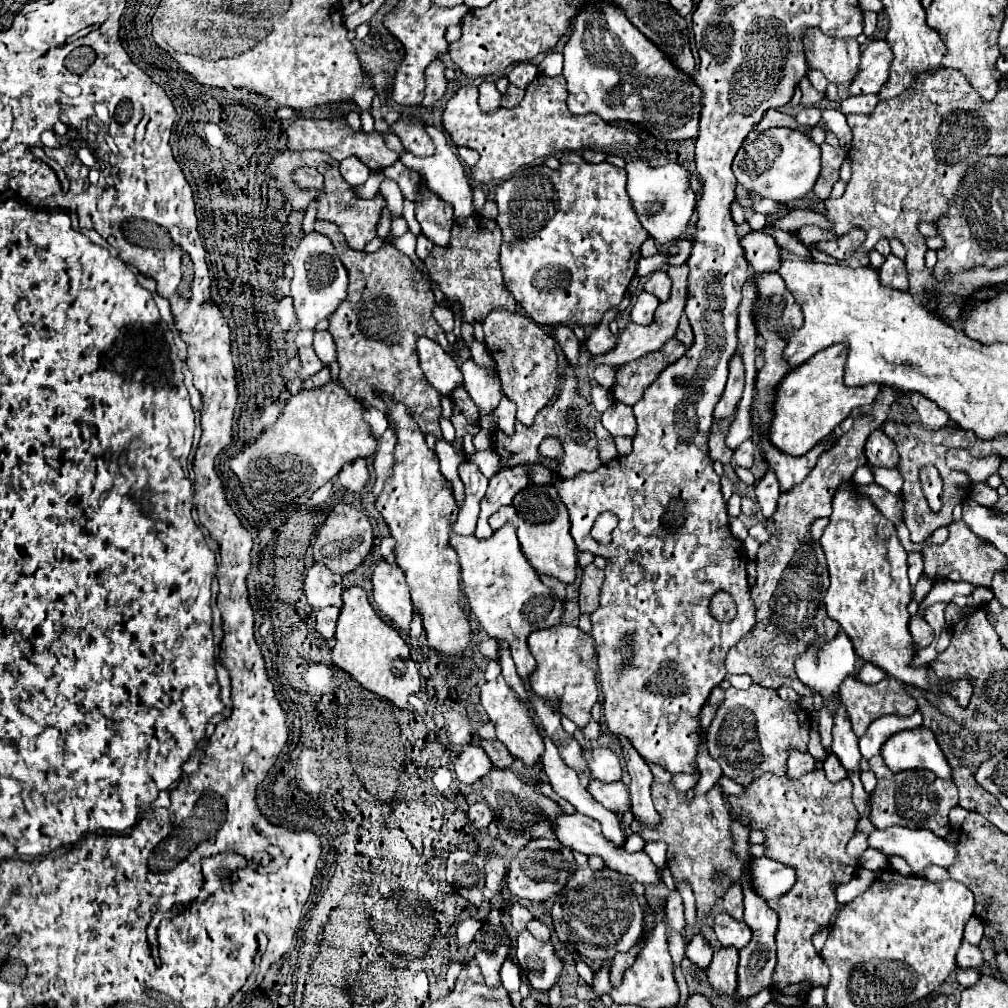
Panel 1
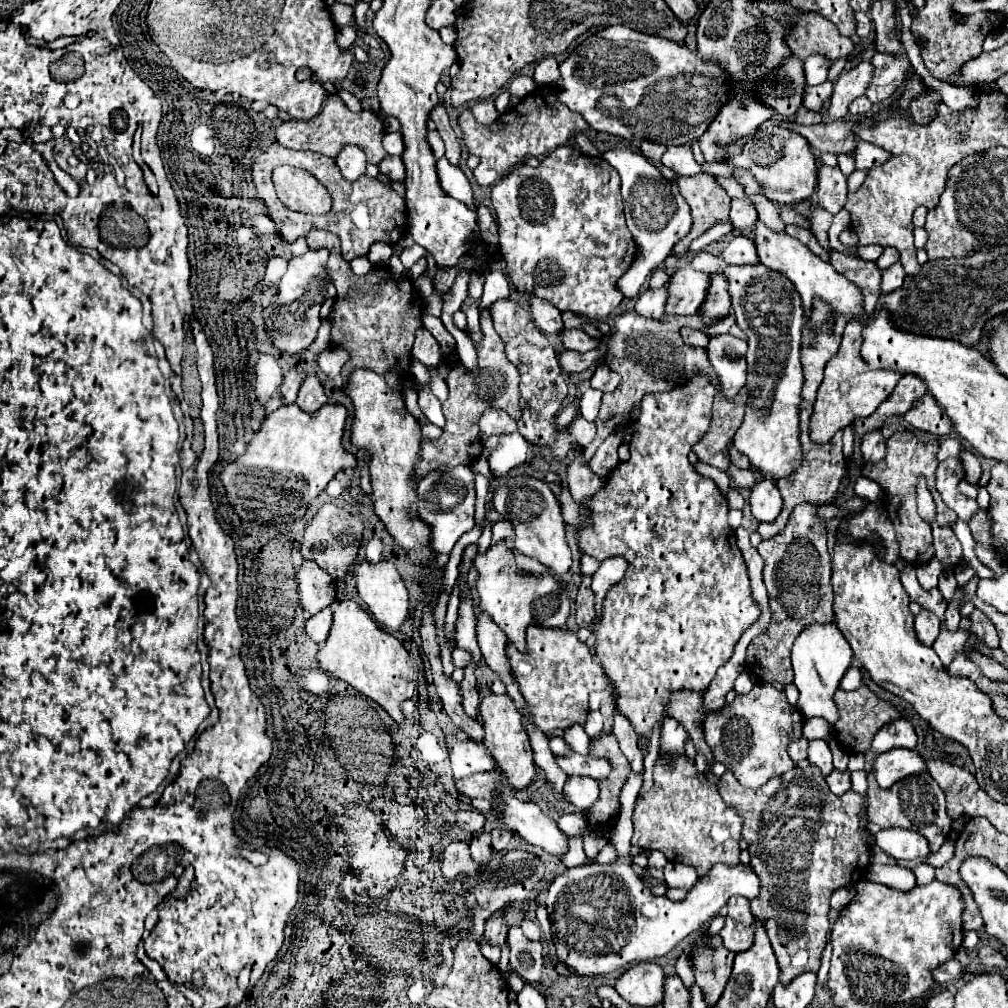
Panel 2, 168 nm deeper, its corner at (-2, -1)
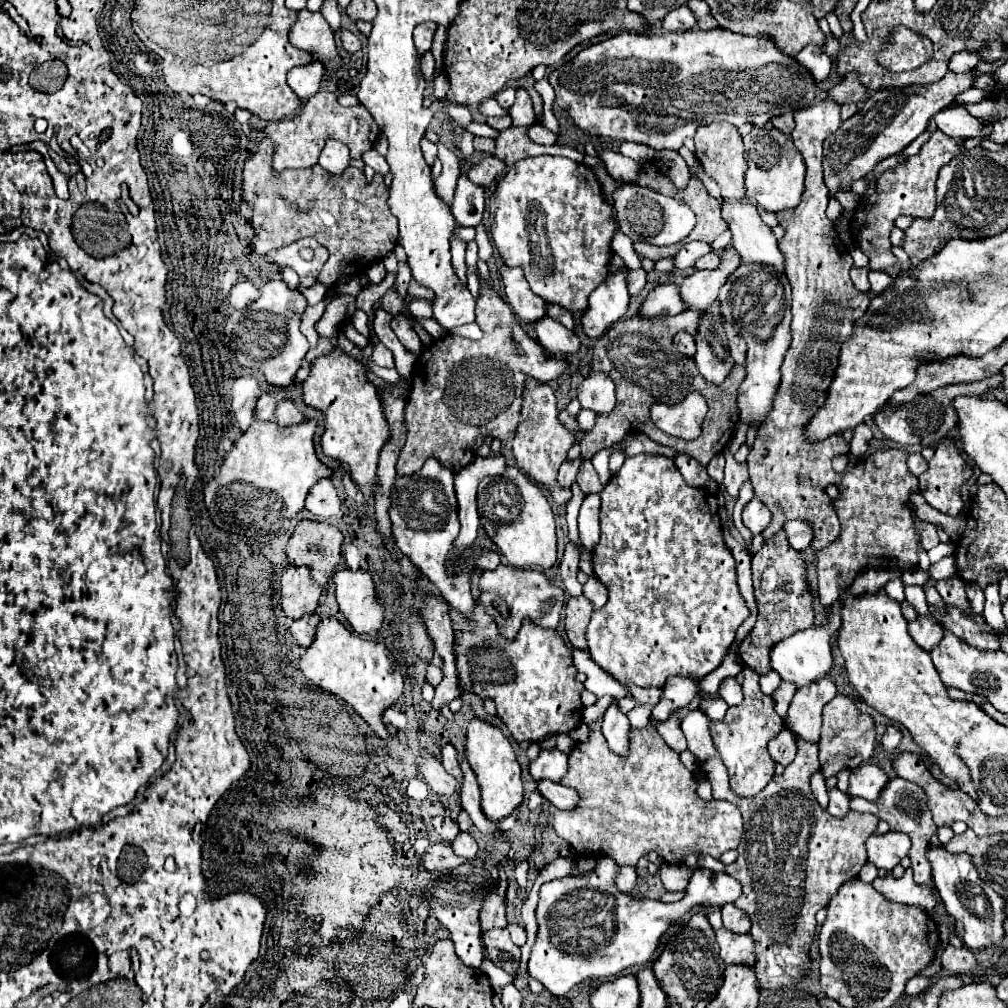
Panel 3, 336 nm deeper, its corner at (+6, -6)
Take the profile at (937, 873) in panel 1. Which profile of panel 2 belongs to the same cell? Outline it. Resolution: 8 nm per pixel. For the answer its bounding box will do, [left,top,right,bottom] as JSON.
[912,864,934,886]

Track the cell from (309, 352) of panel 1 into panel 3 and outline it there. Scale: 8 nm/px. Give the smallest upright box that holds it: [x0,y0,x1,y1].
[256,393,276,421]

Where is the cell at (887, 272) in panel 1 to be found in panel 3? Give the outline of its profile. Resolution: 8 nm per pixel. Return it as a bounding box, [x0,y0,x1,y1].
[868,271,894,295]

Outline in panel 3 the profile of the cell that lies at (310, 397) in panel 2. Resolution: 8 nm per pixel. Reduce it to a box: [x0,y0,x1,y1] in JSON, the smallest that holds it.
[276,399,306,427]

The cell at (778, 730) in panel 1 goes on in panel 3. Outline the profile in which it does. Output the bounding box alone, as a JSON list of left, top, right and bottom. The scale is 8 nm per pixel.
[710,667,784,797]

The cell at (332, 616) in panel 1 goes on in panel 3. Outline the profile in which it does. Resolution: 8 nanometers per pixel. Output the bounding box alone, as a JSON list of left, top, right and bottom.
[290,615,316,647]

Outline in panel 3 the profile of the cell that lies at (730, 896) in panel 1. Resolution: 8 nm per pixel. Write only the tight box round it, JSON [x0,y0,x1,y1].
[722,905,750,933]

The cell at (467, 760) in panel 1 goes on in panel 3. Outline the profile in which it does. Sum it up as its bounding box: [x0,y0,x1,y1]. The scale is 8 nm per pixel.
[442,743,462,779]

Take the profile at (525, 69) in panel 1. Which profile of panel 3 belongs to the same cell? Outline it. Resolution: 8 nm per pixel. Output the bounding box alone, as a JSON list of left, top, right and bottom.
[496,89,516,109]

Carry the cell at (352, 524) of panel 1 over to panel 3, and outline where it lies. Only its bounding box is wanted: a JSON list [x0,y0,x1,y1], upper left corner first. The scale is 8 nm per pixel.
[288,519,344,587]

